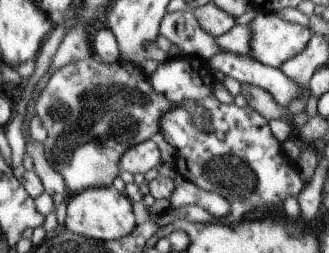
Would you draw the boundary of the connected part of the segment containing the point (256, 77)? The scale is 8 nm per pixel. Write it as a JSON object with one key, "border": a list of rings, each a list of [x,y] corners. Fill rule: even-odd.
{"border":[[[217,52],[207,62],[212,71],[219,70],[227,80],[245,82],[268,91],[285,109],[291,97],[308,99],[309,91],[301,90],[279,68],[263,65],[249,54]]]}

